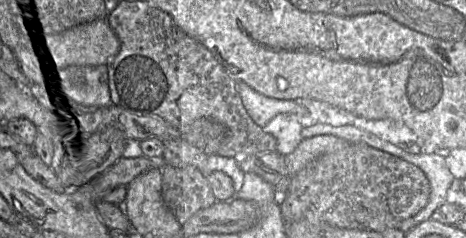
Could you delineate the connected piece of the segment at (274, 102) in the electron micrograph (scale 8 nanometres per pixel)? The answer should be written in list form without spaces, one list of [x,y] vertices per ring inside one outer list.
[[[237,82],[237,89],[248,115],[261,128],[279,114],[295,114],[298,117],[310,115],[309,111],[295,100],[267,97],[244,82]]]

